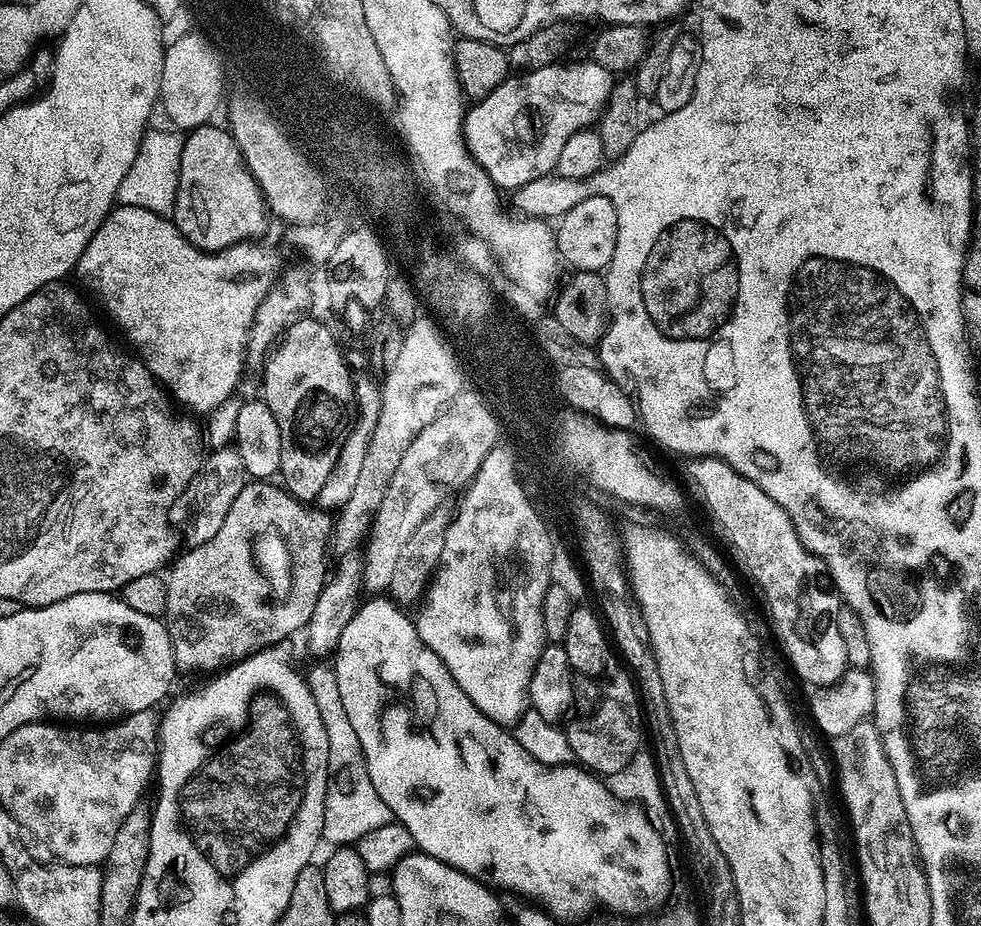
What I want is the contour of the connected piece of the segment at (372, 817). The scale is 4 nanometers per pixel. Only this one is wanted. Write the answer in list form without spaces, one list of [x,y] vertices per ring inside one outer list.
[[[324,662],[315,664],[318,665],[306,672],[306,679],[314,706],[318,708],[318,718],[326,728],[328,743],[328,785],[320,835],[327,843],[329,840],[329,845],[352,846],[370,830],[378,830],[380,826],[393,823],[394,817],[390,806],[386,806],[386,802],[378,798],[378,790],[374,790],[358,734],[354,734],[354,726],[350,726],[350,718],[346,718],[346,710],[342,707],[335,667],[328,665],[327,668]]]

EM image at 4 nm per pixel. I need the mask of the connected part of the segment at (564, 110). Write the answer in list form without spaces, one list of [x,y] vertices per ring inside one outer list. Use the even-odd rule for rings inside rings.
[[[595,62],[564,63],[547,64],[545,68],[533,68],[523,74],[509,75],[493,92],[475,101],[467,111],[464,121],[466,143],[476,160],[501,189],[523,189],[530,181],[549,175],[562,155],[562,146],[566,146],[566,140],[591,129],[603,116],[608,99],[612,96],[614,73]]]

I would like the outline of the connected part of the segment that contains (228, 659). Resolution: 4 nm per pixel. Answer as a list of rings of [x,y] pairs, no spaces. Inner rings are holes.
[[[276,482],[245,483],[242,494],[238,494],[238,498],[234,498],[234,506],[230,506],[230,511],[227,512],[226,518],[222,522],[222,527],[218,530],[218,534],[214,534],[214,538],[210,538],[205,544],[189,547],[187,549],[189,552],[185,556],[183,554],[177,555],[167,569],[168,589],[166,590],[166,610],[164,611],[163,619],[165,621],[168,620],[168,625],[166,624],[168,642],[174,650],[176,666],[181,673],[219,673],[221,670],[232,667],[233,664],[239,663],[240,660],[244,660],[247,656],[252,656],[264,648],[279,645],[281,643],[279,640],[284,640],[287,636],[294,635],[299,628],[300,631],[307,629],[310,622],[310,614],[314,614],[314,602],[318,602],[318,594],[323,590],[326,583],[324,550],[325,552],[327,551],[334,520],[327,511],[315,510],[316,512],[311,512],[308,509],[311,507],[290,495],[279,483],[276,483],[277,485],[272,483]]]

